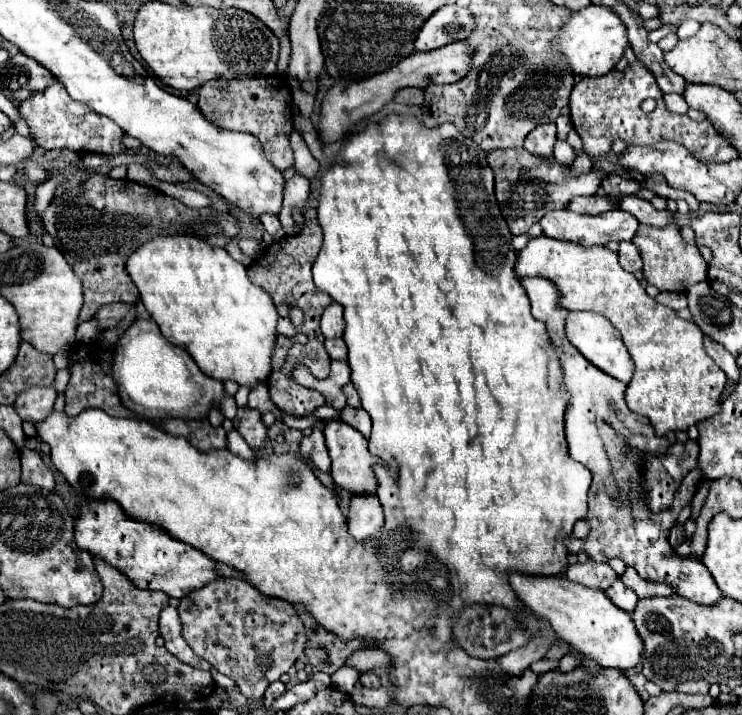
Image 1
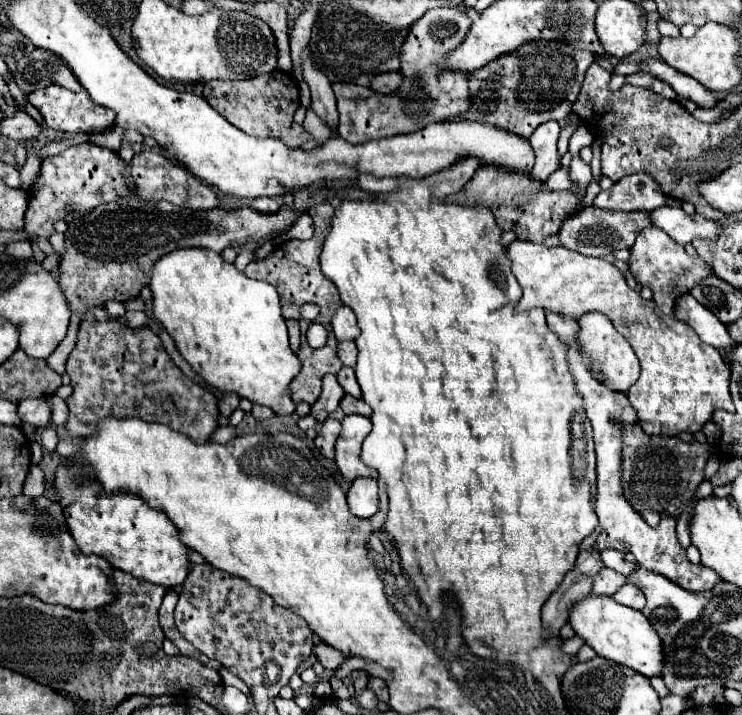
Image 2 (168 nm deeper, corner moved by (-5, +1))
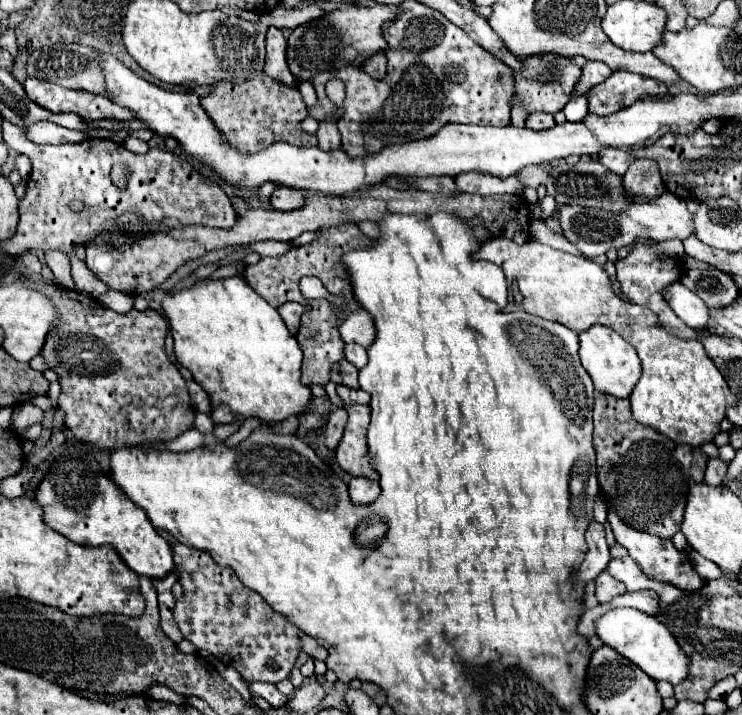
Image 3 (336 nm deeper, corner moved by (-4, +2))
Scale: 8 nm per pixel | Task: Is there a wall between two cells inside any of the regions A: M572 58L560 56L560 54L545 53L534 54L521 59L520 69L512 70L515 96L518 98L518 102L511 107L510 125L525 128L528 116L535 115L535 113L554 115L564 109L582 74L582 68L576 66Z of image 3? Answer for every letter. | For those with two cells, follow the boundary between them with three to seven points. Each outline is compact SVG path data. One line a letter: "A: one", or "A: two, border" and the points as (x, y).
A: one

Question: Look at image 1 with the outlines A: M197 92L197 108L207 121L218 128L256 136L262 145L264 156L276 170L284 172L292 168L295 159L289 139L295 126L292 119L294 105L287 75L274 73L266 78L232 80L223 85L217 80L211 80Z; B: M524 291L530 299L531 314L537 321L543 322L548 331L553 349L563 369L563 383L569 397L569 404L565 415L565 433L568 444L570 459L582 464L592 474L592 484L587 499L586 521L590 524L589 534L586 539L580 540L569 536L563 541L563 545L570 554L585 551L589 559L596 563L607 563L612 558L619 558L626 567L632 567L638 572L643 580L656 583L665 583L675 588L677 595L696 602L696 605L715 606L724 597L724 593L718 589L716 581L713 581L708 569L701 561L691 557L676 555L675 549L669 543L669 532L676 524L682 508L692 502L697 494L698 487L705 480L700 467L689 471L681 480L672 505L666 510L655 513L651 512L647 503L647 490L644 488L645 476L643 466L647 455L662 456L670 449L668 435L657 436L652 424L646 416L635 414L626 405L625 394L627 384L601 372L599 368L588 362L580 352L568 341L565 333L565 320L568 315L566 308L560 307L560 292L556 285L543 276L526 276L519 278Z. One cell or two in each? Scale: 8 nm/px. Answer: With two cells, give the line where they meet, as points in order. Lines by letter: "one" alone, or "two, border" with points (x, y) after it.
A: one
B: one

